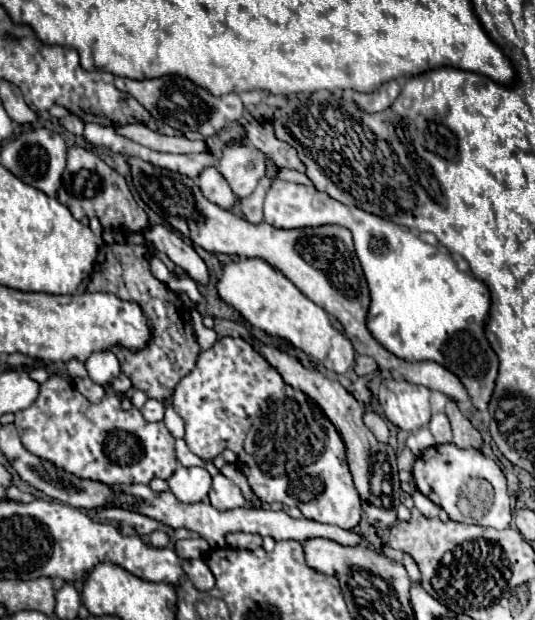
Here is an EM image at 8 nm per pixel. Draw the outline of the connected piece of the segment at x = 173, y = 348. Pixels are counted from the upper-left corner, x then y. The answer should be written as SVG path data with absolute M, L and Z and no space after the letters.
M133 243L105 245L99 249L99 255L97 255L97 265L99 265L97 271L101 275L89 277L87 291L89 293L97 293L97 291L113 293L119 299L137 303L141 307L147 319L149 331L151 331L151 339L139 351L129 351L127 347L117 345L115 355L121 363L121 371L131 379L133 387L145 391L147 397L169 401L179 379L183 379L195 367L201 347L195 339L189 309L183 307L177 293L173 293L165 283L153 277L149 269L149 261L151 261L151 255L143 245L133 245Z

